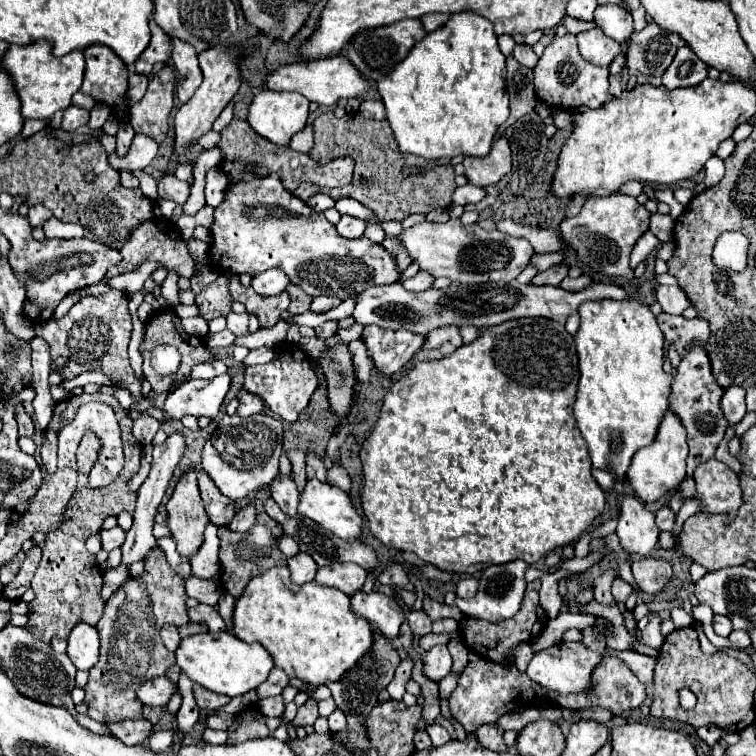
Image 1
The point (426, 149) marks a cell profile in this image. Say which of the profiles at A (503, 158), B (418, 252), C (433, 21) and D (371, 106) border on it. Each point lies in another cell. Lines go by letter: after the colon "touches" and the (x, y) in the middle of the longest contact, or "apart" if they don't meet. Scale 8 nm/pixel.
A: touches (483, 156)
B: apart
C: touches (440, 27)
D: touches (385, 108)

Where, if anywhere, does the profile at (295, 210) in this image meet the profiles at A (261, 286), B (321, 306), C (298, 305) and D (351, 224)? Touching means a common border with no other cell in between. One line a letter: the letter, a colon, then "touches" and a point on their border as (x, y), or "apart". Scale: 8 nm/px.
A: touches (271, 268)
B: touches (328, 295)
C: touches (301, 289)
D: touches (345, 237)

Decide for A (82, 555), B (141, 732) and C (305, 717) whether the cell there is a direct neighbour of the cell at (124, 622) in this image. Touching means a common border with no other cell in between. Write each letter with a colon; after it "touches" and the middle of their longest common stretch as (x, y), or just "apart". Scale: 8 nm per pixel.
A: touches (100, 617)
B: touches (125, 720)
C: apart

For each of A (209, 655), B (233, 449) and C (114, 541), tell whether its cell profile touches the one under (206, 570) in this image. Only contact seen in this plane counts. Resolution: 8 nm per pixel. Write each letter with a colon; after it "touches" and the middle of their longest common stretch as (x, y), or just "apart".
A: apart
B: apart
C: apart

